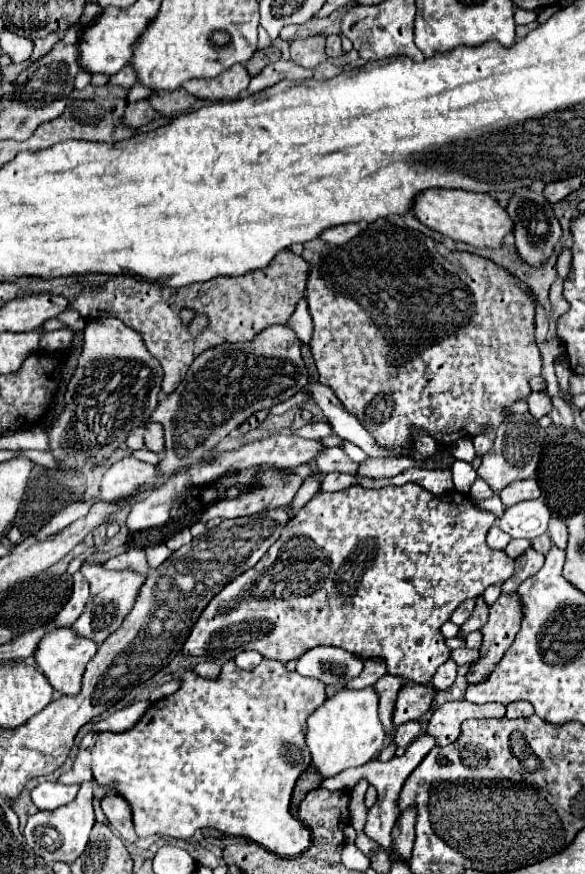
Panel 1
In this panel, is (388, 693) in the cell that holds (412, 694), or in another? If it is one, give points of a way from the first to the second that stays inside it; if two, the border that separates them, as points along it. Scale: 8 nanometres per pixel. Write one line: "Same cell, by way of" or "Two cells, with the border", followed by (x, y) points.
Two cells, with the border (396, 726), (393, 723), (395, 703), (399, 691), (405, 685)

